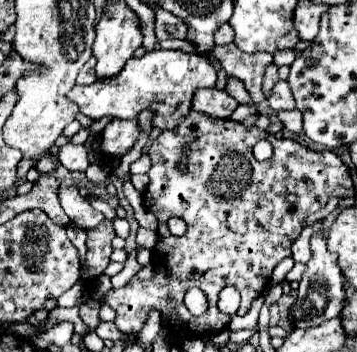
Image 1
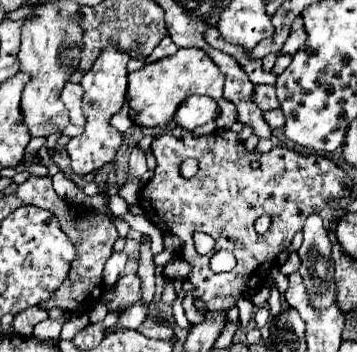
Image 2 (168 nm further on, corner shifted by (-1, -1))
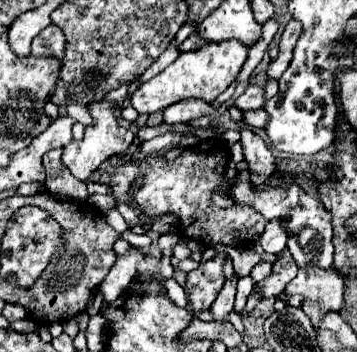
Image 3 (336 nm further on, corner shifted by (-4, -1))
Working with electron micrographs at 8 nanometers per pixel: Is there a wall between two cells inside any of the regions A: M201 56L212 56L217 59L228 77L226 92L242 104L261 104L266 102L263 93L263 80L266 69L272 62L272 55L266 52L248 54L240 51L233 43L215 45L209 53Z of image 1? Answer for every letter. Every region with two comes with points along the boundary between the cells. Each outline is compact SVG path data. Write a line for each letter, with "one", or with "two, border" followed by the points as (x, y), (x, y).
A: two, border (228, 76), (235, 75), (243, 83), (253, 102)

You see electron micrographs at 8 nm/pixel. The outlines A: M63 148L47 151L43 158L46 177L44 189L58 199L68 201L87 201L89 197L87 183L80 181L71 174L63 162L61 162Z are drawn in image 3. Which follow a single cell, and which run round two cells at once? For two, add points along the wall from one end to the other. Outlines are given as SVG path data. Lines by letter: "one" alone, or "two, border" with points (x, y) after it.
A: one

